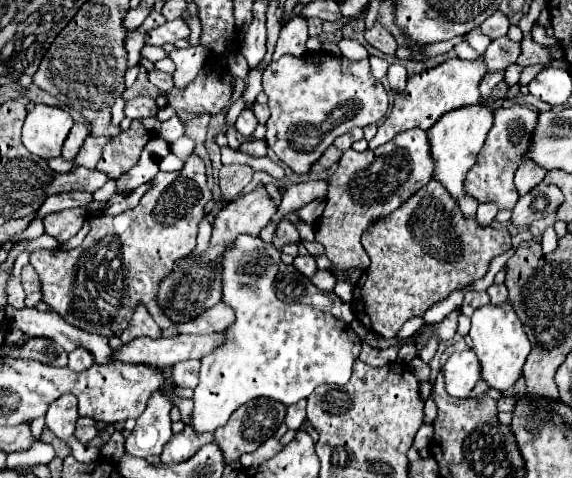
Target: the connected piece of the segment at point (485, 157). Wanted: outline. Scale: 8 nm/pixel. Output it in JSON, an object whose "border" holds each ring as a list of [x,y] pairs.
{"border":[[[520,105],[500,107],[494,111],[494,125],[486,137],[484,149],[478,155],[478,163],[470,169],[464,181],[464,193],[468,193],[478,203],[496,203],[500,211],[514,209],[520,195],[516,195],[516,185],[512,181],[518,169],[516,165],[512,165],[512,161],[516,161],[516,157],[520,157],[520,153],[528,149],[528,141],[532,141],[532,129],[536,129],[536,117],[538,111]]]}

